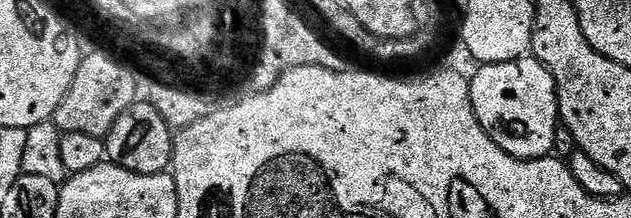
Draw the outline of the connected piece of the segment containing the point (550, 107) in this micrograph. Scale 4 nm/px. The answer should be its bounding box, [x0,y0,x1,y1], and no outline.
[470,57,560,159]

